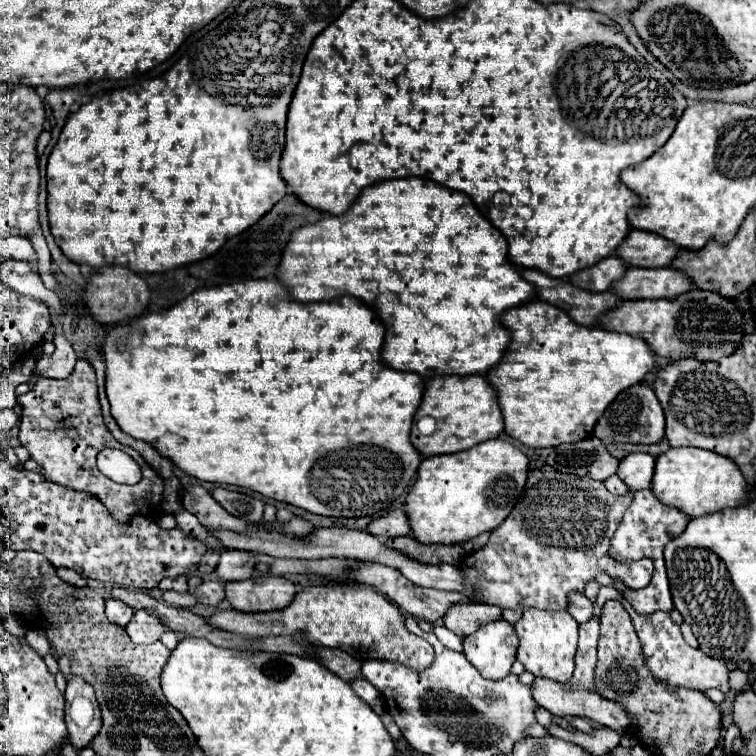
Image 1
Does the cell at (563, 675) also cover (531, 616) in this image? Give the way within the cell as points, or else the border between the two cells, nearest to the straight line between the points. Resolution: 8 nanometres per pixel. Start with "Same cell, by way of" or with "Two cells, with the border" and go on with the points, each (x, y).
Same cell, by way of (553, 672), (548, 652)

